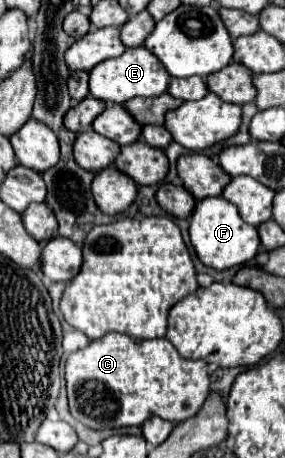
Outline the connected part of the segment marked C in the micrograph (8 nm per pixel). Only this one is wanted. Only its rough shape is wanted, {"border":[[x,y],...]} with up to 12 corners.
{"border":[[109,333],[69,355],[89,429],[179,423],[209,395],[205,361]]}

